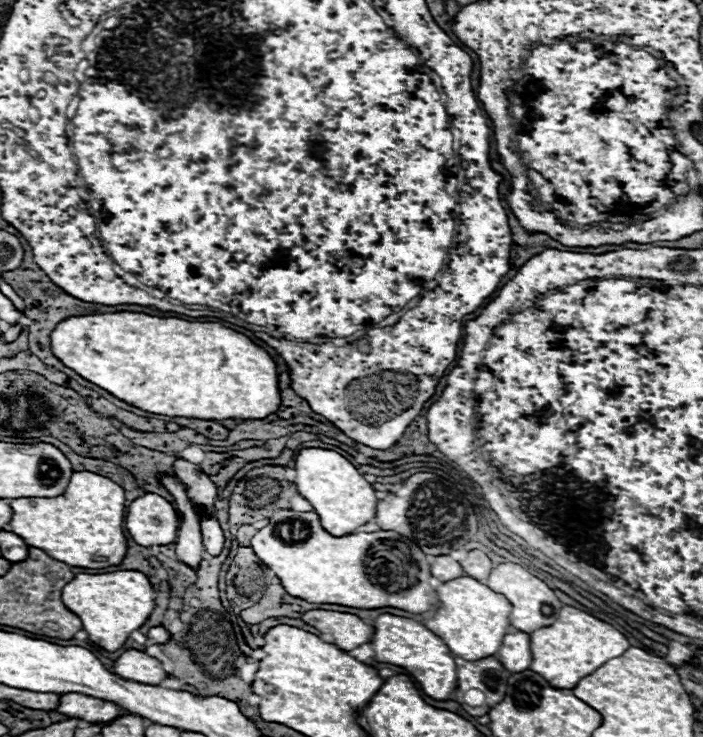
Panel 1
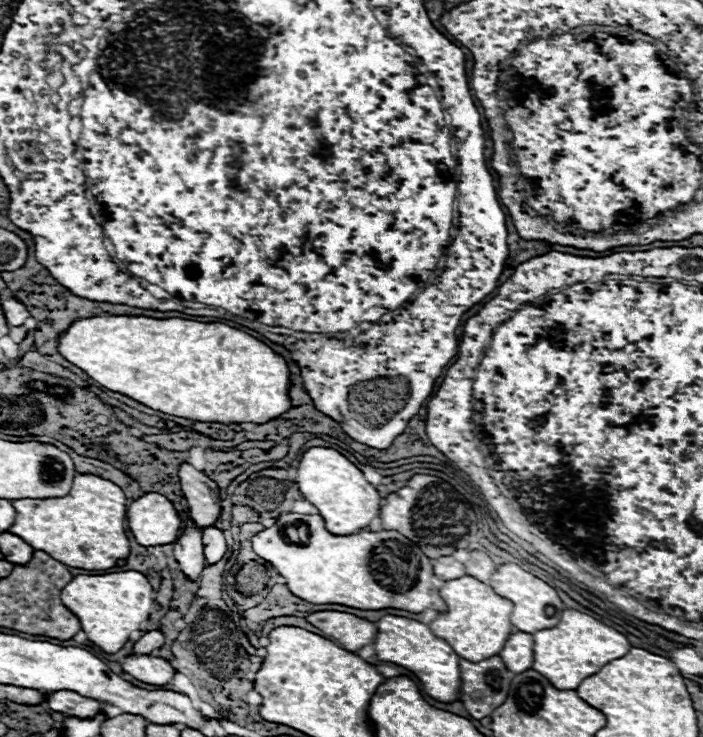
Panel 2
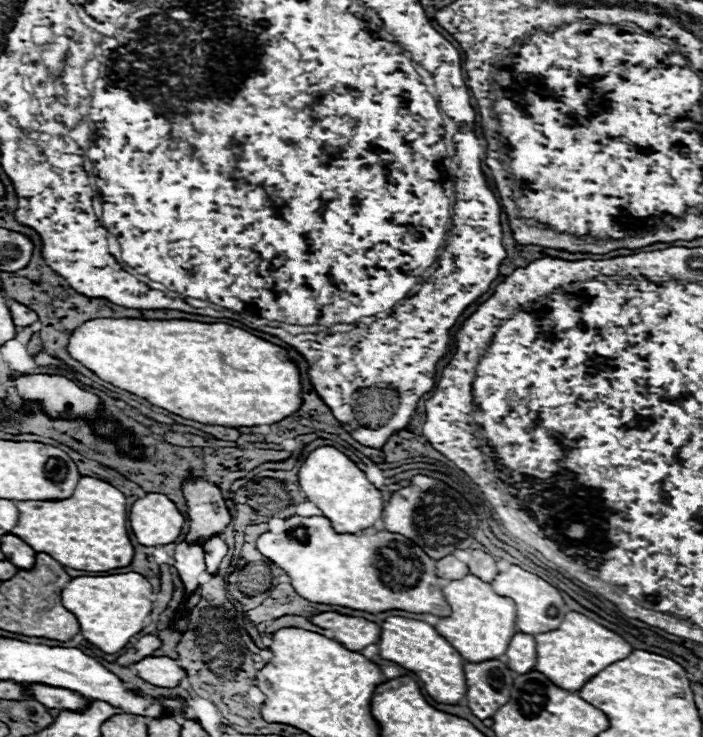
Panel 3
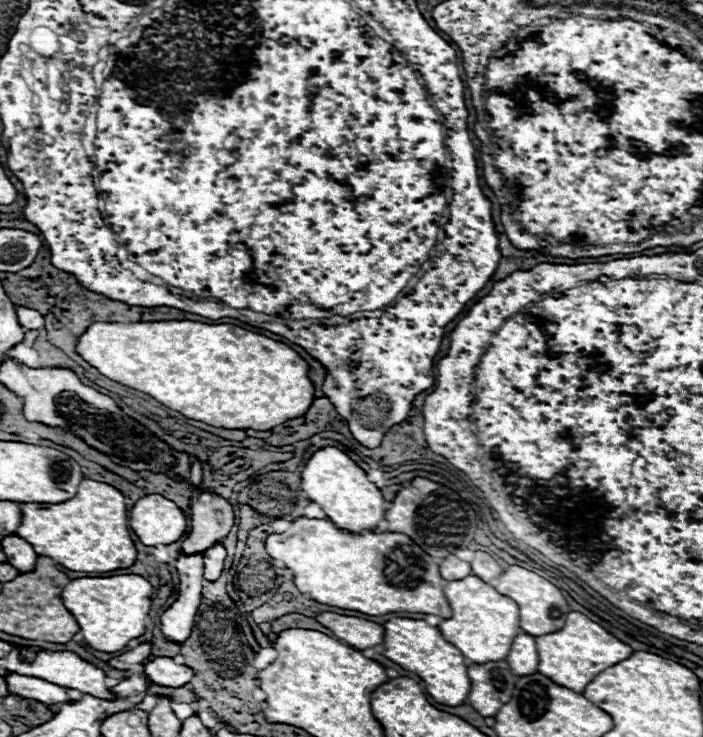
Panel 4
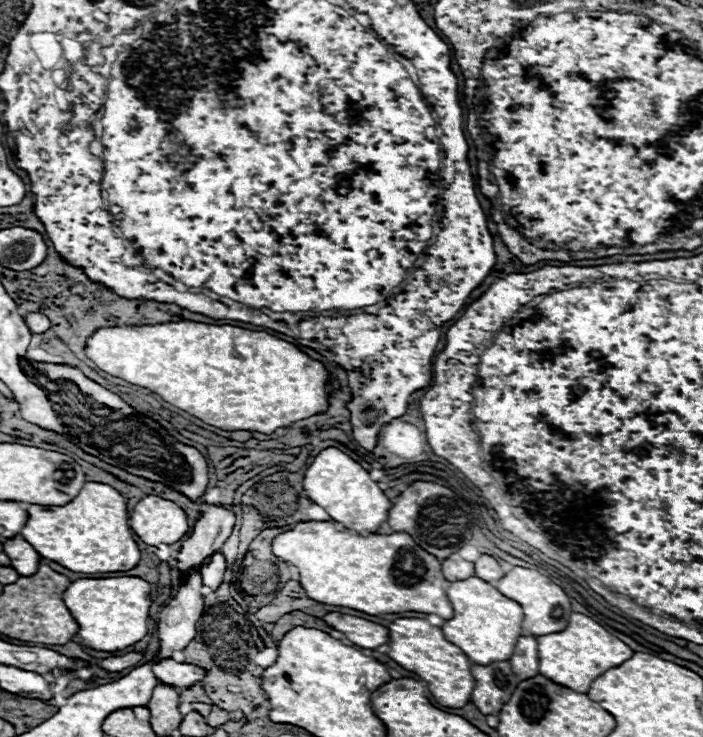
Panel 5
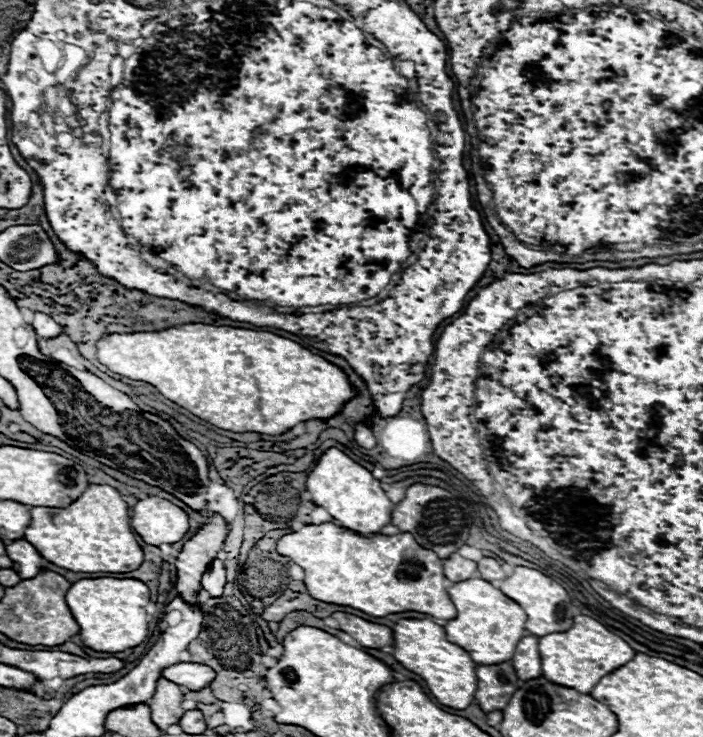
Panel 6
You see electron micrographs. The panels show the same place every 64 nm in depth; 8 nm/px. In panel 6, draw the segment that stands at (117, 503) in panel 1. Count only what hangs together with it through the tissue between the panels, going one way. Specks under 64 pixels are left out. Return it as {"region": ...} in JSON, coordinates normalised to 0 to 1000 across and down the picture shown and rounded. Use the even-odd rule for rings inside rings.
{"region":[[[125,657],[119,670],[94,689],[48,687],[43,700],[46,708],[34,722],[34,733],[85,771],[102,776],[188,776],[205,760],[205,749],[185,716],[179,681],[168,665],[151,657]]]}

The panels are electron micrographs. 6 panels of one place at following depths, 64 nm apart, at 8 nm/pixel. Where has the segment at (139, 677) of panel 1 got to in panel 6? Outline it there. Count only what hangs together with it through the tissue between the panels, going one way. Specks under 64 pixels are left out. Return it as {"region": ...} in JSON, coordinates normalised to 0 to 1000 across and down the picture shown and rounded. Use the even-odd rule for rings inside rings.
{"region":[[[253,898],[253,901],[233,906],[228,917],[253,928],[253,931],[267,934],[267,936],[284,936],[284,934],[293,934],[302,925],[304,912],[302,912],[302,906],[296,906],[290,901]]]}

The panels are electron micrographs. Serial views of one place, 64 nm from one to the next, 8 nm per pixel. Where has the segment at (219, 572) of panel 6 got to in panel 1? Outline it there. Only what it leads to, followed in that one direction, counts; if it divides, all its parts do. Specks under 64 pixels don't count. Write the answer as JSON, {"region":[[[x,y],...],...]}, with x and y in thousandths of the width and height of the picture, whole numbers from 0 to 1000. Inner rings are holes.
{"region":[[[284,692],[284,722],[287,722],[287,738],[299,754],[310,754],[319,744],[319,725],[304,700],[296,700],[293,692]]]}

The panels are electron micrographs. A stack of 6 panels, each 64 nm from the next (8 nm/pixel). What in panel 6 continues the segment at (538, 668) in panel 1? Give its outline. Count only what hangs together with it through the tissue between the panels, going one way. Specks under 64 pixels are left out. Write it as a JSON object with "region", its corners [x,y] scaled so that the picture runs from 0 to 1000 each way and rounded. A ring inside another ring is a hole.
{"region":[[[828,833],[817,839],[817,847],[811,855],[768,863],[765,882],[771,896],[771,917],[788,928],[817,934],[828,942],[839,942],[839,936],[856,917],[888,904],[905,887],[885,866],[871,860],[851,841]]]}

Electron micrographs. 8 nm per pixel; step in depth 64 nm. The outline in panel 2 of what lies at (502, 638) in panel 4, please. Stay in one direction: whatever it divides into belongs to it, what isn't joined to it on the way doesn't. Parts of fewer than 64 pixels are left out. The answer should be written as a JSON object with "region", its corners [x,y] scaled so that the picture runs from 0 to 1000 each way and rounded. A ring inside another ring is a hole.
{"region":[[[674,782],[637,787],[629,795],[626,809],[632,811],[637,828],[623,833],[620,841],[609,849],[623,866],[634,868],[654,893],[669,896],[669,898],[683,898],[683,896],[706,890],[706,885],[717,879],[717,863],[728,858],[725,833],[728,833],[731,820],[725,814],[717,814],[714,809],[700,803],[694,792],[677,787]]]}

